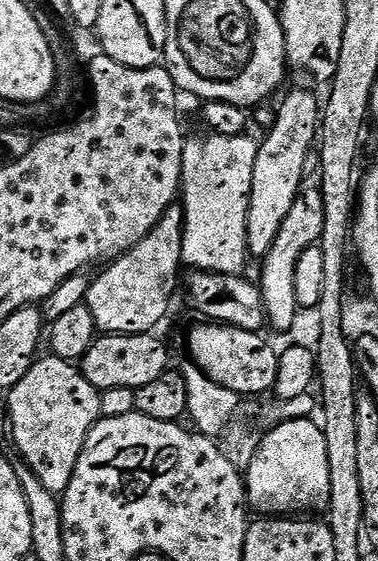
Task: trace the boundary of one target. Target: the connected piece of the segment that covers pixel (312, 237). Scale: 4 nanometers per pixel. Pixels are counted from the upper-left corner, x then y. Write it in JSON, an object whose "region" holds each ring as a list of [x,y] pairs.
{"region":[[[303,185],[298,191],[296,200],[292,204],[292,212],[284,218],[272,248],[268,250],[265,258],[261,259],[262,282],[260,289],[264,300],[266,312],[272,326],[278,330],[290,330],[294,321],[300,315],[298,296],[296,292],[296,268],[304,251],[310,246],[317,246],[322,241],[324,232],[324,196],[317,185]]]}

